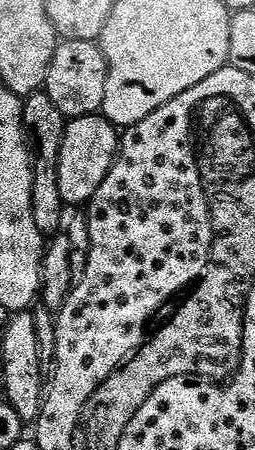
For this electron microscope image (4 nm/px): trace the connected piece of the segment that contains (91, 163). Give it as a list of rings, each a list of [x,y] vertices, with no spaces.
[[[101,114],[76,116],[67,123],[58,159],[58,185],[63,205],[89,205],[96,190],[100,190],[104,178],[108,178],[112,170],[114,159],[118,157],[119,143],[119,129]]]

